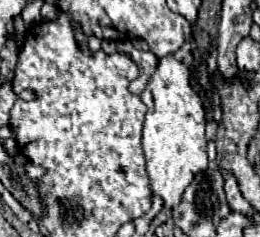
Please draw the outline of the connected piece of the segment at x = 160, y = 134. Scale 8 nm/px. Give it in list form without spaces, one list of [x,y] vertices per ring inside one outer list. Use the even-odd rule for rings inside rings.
[[[166,55],[158,59],[154,75],[148,79],[148,85],[140,93],[142,103],[148,107],[142,131],[146,171],[152,191],[164,199],[166,207],[174,207],[174,203],[182,199],[182,191],[192,183],[194,175],[208,167],[204,137],[206,113],[202,99],[190,81],[190,69],[182,61],[174,59],[174,55]]]

